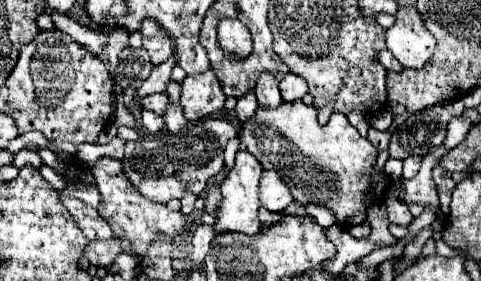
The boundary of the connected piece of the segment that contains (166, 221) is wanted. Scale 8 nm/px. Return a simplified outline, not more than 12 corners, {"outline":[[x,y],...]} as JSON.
{"outline":[[120,160],[92,166],[100,216],[146,254],[158,232],[174,238],[186,216],[146,200]]}

